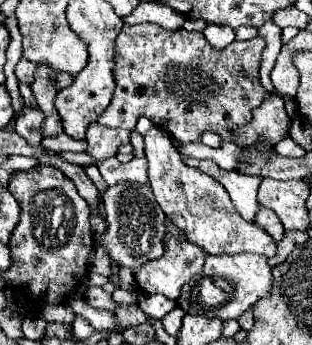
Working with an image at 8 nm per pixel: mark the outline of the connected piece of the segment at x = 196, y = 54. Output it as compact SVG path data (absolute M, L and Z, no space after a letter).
M124 24L120 34L116 36L116 52L114 52L114 80L116 90L110 108L98 118L100 124L112 128L128 128L136 126L140 116L150 118L156 126L164 128L170 136L182 142L196 142L204 130L216 132L222 138L232 142L230 128L240 126L252 118L252 110L262 104L266 98L266 90L260 84L260 62L264 50L264 38L256 36L252 40L234 40L224 50L214 50L202 32L188 30L164 30L158 24Z

